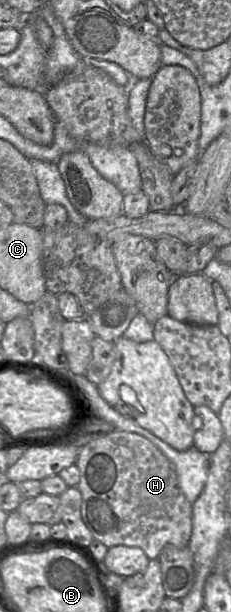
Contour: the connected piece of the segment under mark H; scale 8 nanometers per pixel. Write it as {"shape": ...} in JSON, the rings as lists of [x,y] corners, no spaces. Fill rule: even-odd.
{"shape":[[[115,430],[93,436],[80,448],[76,459],[82,496],[81,517],[94,540],[107,548],[117,545],[141,548],[150,560],[158,559],[166,545],[187,547],[192,533],[192,504],[182,493],[175,466],[148,439],[131,432]]]}

